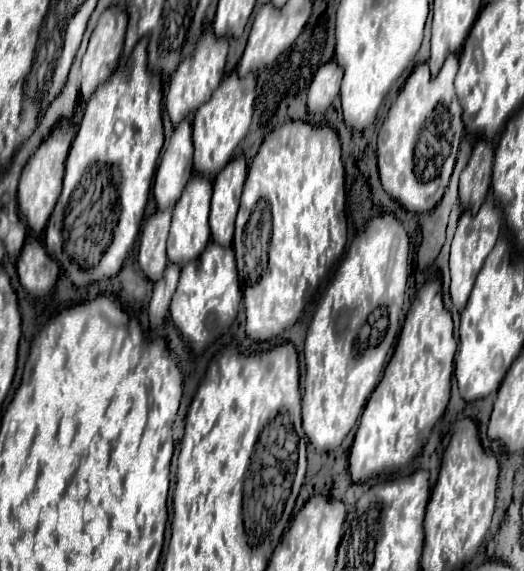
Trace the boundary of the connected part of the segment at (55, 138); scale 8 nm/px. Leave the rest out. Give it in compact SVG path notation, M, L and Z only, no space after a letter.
M64 125L64 127L56 127L50 137L38 147L38 151L30 157L30 161L26 163L22 177L20 177L20 185L18 185L18 209L22 219L26 221L28 229L34 233L34 237L40 237L50 215L52 209L60 197L62 191L62 175L64 175L64 161L68 155L68 149L72 145L72 137L74 137L74 127L72 125Z

